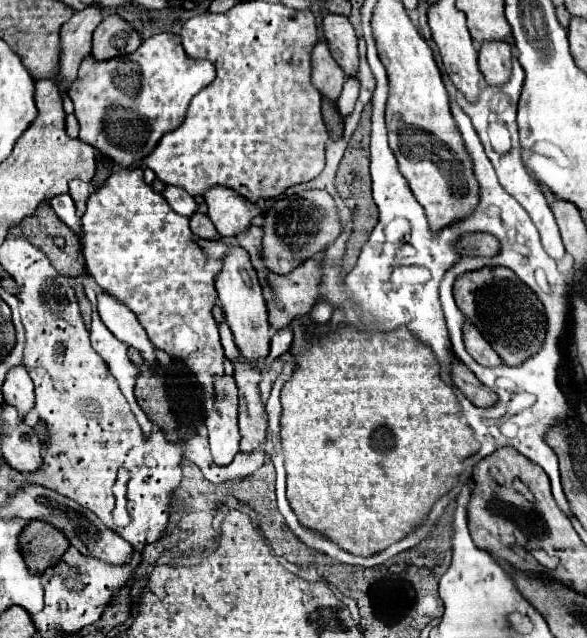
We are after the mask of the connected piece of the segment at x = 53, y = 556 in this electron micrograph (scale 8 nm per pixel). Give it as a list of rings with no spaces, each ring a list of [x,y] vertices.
[[[31,520],[21,532],[21,550],[27,566],[33,572],[45,572],[51,568],[69,548],[65,534],[41,520]]]

